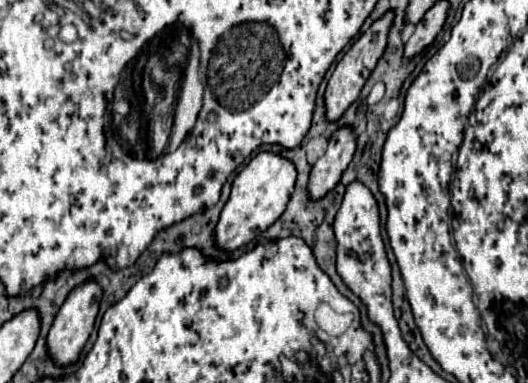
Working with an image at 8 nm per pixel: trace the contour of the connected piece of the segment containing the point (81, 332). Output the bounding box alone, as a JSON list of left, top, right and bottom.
[47,280,103,366]

